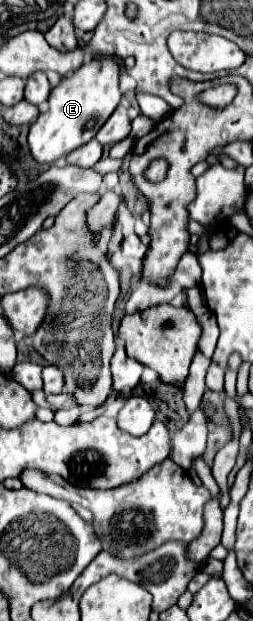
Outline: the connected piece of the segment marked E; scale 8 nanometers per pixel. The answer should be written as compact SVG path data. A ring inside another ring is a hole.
M113 58L91 60L77 72L63 78L59 86L51 90L49 110L39 114L29 130L29 150L39 164L51 164L57 158L67 156L75 148L87 144L99 132L99 126L113 114L121 100L119 92L119 66Z

